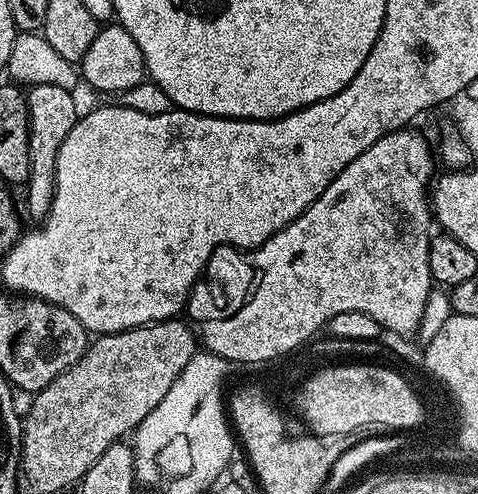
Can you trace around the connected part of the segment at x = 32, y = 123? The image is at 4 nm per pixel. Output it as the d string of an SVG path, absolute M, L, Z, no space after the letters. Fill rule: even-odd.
M38 83L26 93L28 99L28 134L30 135L30 175L23 190L24 201L28 204L28 213L33 222L43 223L50 207L54 203L56 190L56 168L58 167L58 147L62 139L70 135L78 116L73 90L66 87L54 87L50 83Z

